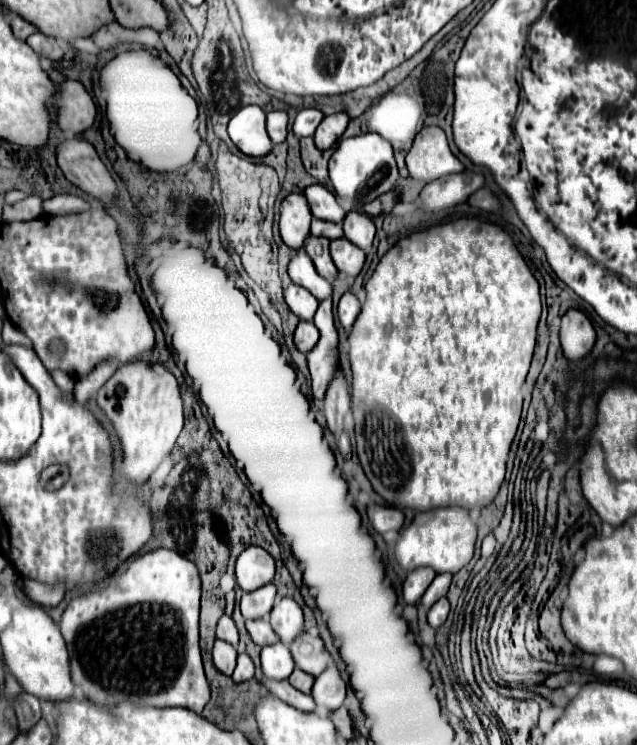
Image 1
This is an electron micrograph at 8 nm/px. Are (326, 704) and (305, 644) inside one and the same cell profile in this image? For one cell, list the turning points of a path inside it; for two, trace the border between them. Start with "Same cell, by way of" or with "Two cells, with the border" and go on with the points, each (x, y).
Two cells, with the border (315, 678), (318, 675), (320, 675), (320, 673), (323, 673), (329, 667), (330, 661), (332, 661)

